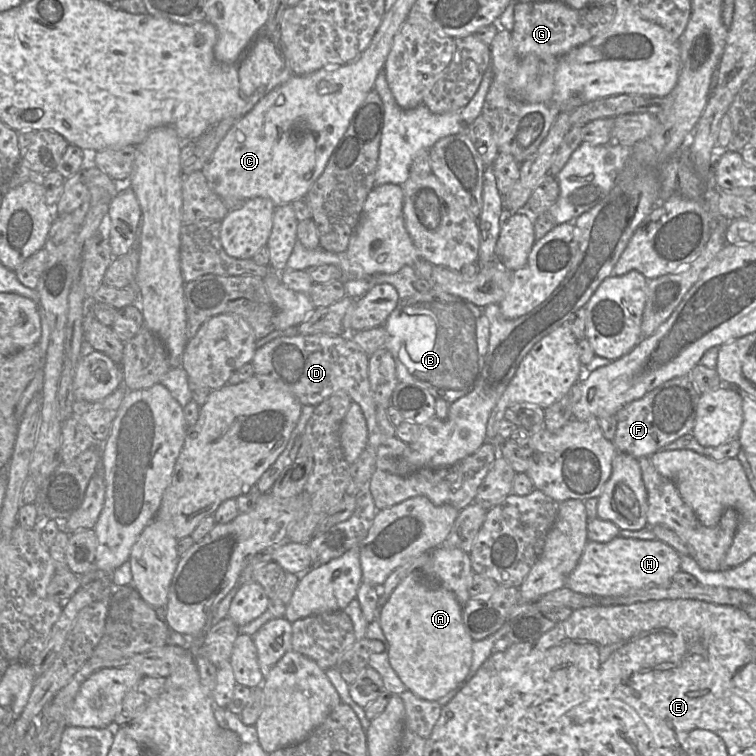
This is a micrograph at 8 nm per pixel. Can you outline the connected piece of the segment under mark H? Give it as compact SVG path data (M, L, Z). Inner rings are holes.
M619 536L607 543L588 541L577 566L569 575L565 587L587 596L621 597L673 581L673 576L679 571L681 571L680 554L665 542L659 539L640 540Z

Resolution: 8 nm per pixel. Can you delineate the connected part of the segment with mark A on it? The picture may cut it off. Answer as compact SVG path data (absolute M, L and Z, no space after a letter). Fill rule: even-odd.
M412 573L392 591L386 603L378 607L376 620L387 639L389 663L407 690L419 698L437 701L466 682L470 671L474 640L463 624L463 606L455 595L440 585L425 580L421 573Z

